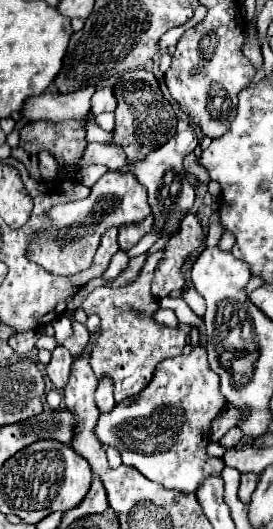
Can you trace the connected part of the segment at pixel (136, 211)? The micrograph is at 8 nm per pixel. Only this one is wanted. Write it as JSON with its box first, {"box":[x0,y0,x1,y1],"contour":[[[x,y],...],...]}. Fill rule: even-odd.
{"box":[28,171,150,275],"contour":[[[108,171],[94,183],[92,193],[86,199],[62,203],[48,211],[54,221],[54,227],[38,241],[32,241],[28,257],[54,275],[76,275],[92,265],[100,235],[106,229],[142,221],[148,213],[150,205],[146,201],[146,187],[142,187],[142,183],[134,179],[134,175]]]}

